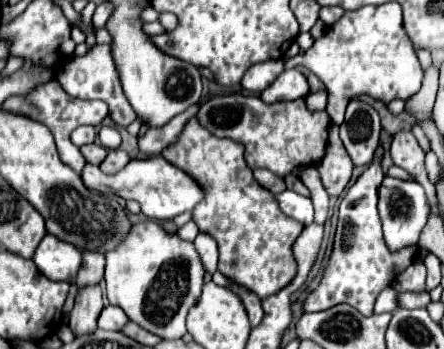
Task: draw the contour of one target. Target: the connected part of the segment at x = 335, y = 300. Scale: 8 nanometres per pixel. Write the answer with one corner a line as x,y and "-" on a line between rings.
379,145
369,167
363,171
363,175
355,181
355,185
349,189
349,193
341,201
333,253
331,253
321,285
307,297
303,305
305,311
325,311
339,303
347,303
355,307
359,313
363,313
365,317
369,317
373,315
373,305
375,305
377,295
389,285
391,267
397,265
399,271
403,271
407,265
413,263
413,257
417,255
417,247
407,247
397,253
391,253
383,241
381,221
377,213
377,191
385,177
383,167
381,167
383,153
385,153
383,147

